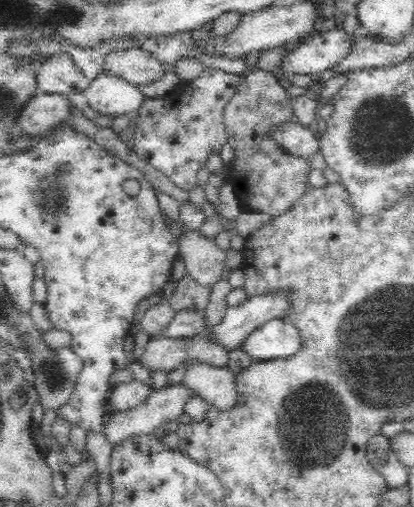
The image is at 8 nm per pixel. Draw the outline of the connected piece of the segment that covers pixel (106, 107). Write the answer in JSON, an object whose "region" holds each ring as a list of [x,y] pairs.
{"region":[[[102,73],[96,76],[96,81],[83,94],[88,98],[92,111],[110,119],[138,110],[145,99],[134,85]]]}

